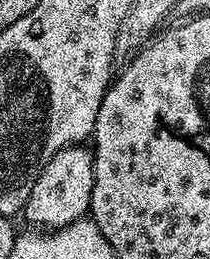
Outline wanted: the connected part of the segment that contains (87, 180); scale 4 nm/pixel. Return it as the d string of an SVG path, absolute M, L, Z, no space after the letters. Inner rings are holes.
M85 144L64 146L55 152L55 156L51 156L51 160L47 160L43 172L39 172L29 199L25 201L23 217L33 225L30 227L44 228L46 231L61 230L89 214L91 188L94 184L92 149Z

